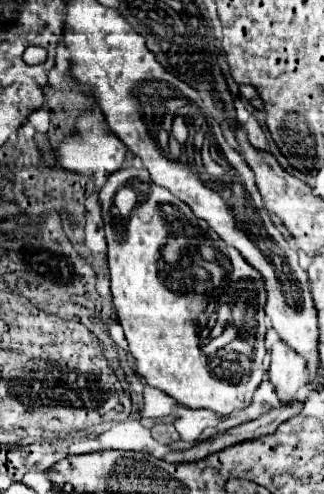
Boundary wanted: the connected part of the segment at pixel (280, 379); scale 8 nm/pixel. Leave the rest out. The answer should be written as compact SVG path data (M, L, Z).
M281 341L271 351L269 381L275 385L275 393L281 405L295 403L299 399L301 387L307 383L305 359L285 347Z

